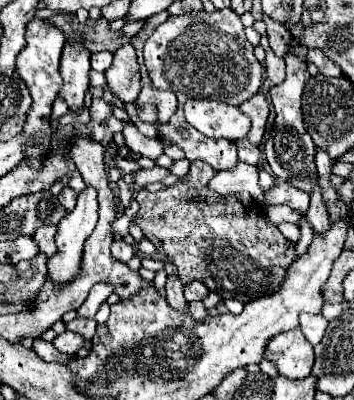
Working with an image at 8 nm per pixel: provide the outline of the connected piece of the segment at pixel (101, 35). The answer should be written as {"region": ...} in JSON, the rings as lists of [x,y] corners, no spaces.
{"region":[[[59,16],[49,18],[49,22],[55,24],[57,28],[61,28],[67,38],[85,36],[85,46],[91,52],[111,52],[111,54],[115,54],[115,50],[119,50],[119,46],[131,44],[131,40],[133,40],[131,36],[123,36],[121,32],[113,32],[109,28],[107,18],[103,18],[103,16],[99,20],[87,18],[87,22],[83,22],[83,24],[77,22],[75,18],[67,20],[67,18],[59,18]]]}

